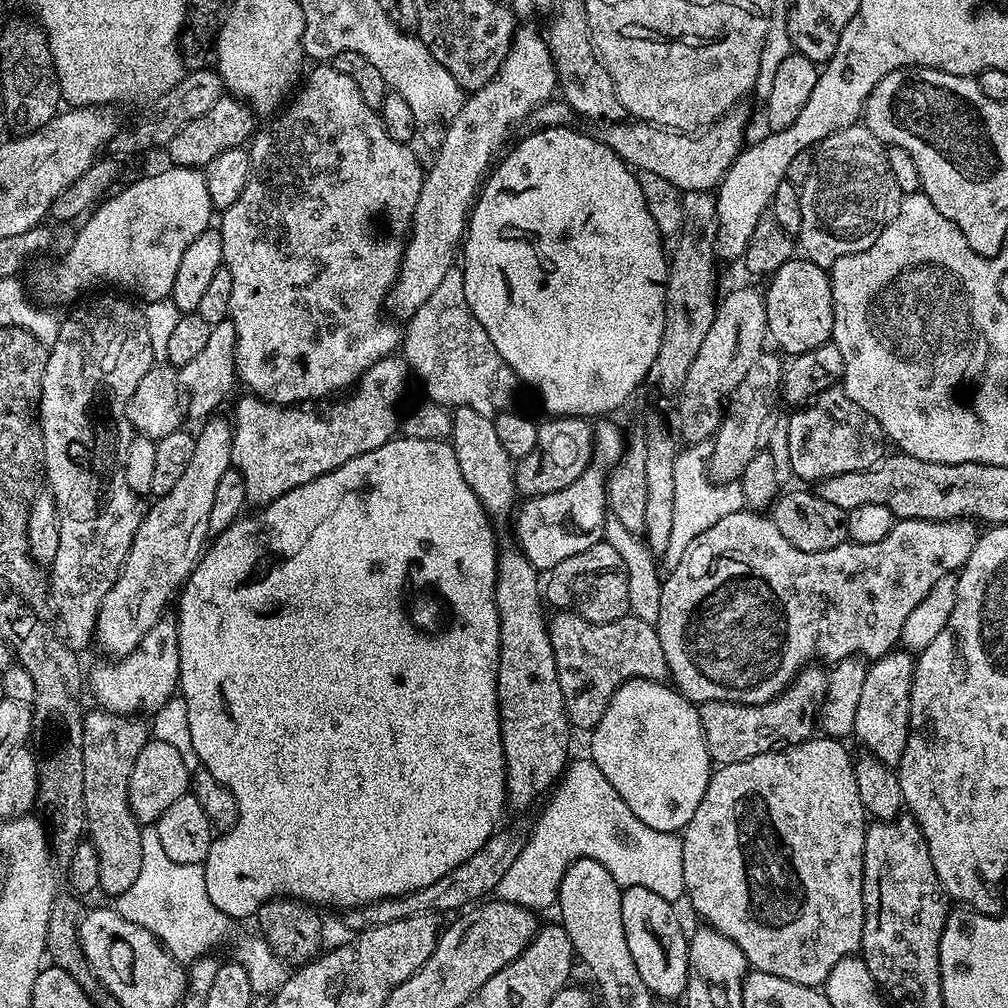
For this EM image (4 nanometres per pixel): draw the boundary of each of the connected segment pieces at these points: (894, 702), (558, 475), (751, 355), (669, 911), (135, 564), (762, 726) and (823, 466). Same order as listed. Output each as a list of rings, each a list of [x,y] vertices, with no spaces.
[[[893,650],[871,661],[866,683],[862,685],[858,714],[854,717],[854,736],[864,743],[863,751],[891,769],[895,769],[902,762],[902,754],[906,754],[913,667],[913,653],[905,650]]]
[[[583,416],[548,418],[538,427],[538,446],[516,464],[516,491],[531,498],[566,490],[593,463],[596,434],[593,425]]]
[[[736,288],[728,297],[721,299],[716,306],[714,322],[710,330],[706,330],[706,338],[702,338],[702,347],[691,364],[690,370],[686,373],[686,382],[682,382],[678,399],[675,401],[676,408],[680,411],[680,432],[681,437],[688,436],[689,445],[702,444],[711,441],[724,421],[726,405],[732,398],[732,392],[746,378],[750,366],[758,362],[758,358],[765,355],[764,340],[769,339],[768,319],[766,318],[766,306],[764,305],[764,292],[756,288]]]
[[[630,886],[620,893],[622,898],[622,930],[626,930],[626,946],[630,946],[630,955],[634,958],[634,966],[638,966],[638,974],[642,974],[642,982],[651,990],[653,997],[664,1000],[679,1001],[688,985],[688,941],[687,935],[680,933],[680,916],[675,912],[673,901],[654,894],[654,890],[646,890],[646,886]]]
[[[216,414],[204,420],[199,428],[200,433],[197,431],[194,436],[190,462],[182,470],[182,478],[178,478],[174,490],[159,497],[156,505],[145,511],[134,534],[130,554],[126,554],[126,562],[114,586],[106,598],[102,598],[94,640],[108,655],[105,657],[119,658],[136,649],[138,642],[142,642],[144,635],[165,615],[168,599],[179,593],[206,547],[214,493],[218,490],[222,474],[232,468],[233,425]]]
[[[820,666],[803,668],[783,692],[761,704],[735,704],[725,700],[703,701],[699,705],[702,734],[706,738],[706,750],[713,765],[746,762],[746,758],[754,758],[758,754],[781,748],[793,748],[796,744],[813,739],[820,706],[828,693],[829,677],[827,671],[823,672],[816,667]]]
[[[833,386],[818,394],[809,403],[797,407],[796,412],[788,420],[788,464],[792,472],[800,480],[819,482],[826,478],[834,478],[838,474],[854,474],[862,470],[877,467],[886,455],[886,437],[882,426],[842,386]]]

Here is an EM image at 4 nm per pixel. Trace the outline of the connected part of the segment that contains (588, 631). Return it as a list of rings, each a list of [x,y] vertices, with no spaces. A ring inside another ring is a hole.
[[[563,610],[555,615],[548,625],[548,637],[554,650],[564,709],[573,729],[595,728],[602,714],[606,714],[610,698],[625,680],[663,681],[668,676],[666,654],[662,654],[655,623],[631,614],[605,624],[591,624],[586,618]]]

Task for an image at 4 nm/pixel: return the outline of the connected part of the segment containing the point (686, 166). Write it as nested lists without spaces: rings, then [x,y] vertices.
[[[744,106],[731,108],[715,124],[703,129],[699,134],[685,134],[646,124],[643,120],[631,122],[605,123],[598,138],[629,168],[640,172],[658,174],[666,178],[681,193],[707,192],[719,185],[720,179],[730,170],[745,147],[744,131],[748,128],[748,112]]]

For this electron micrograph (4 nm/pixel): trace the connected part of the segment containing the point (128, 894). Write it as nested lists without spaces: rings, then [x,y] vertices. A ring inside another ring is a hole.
[[[155,827],[142,831],[142,870],[138,878],[118,897],[114,907],[130,922],[150,930],[165,950],[185,966],[191,966],[202,956],[207,956],[220,944],[228,928],[229,913],[218,910],[206,894],[204,869],[199,864],[174,862],[162,847]]]

